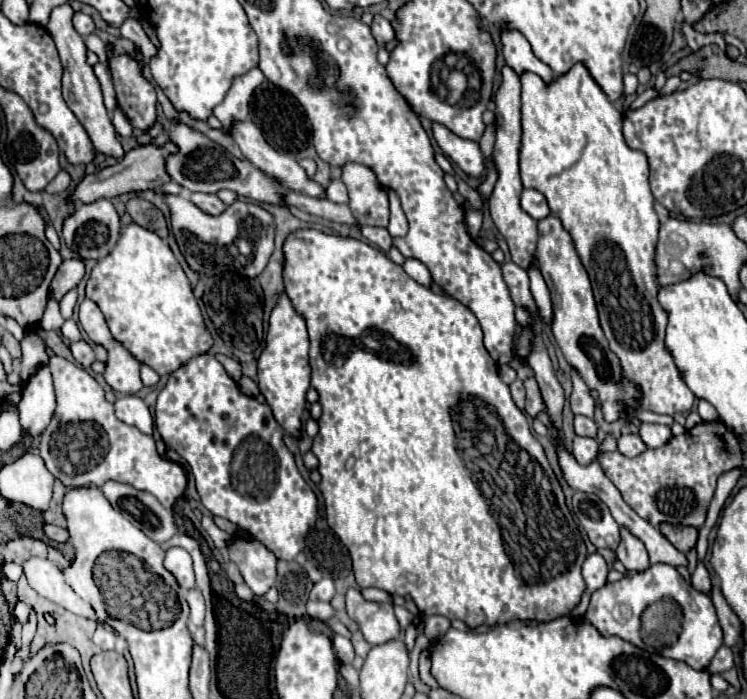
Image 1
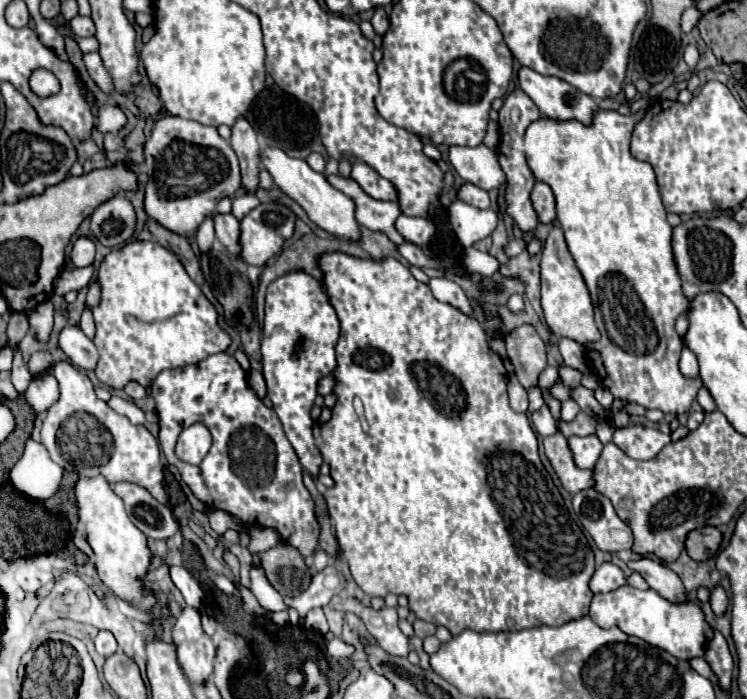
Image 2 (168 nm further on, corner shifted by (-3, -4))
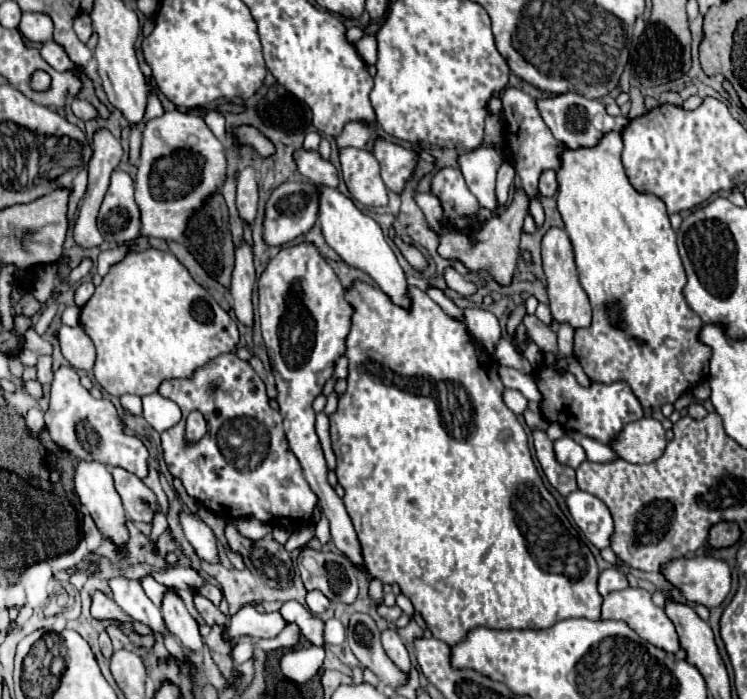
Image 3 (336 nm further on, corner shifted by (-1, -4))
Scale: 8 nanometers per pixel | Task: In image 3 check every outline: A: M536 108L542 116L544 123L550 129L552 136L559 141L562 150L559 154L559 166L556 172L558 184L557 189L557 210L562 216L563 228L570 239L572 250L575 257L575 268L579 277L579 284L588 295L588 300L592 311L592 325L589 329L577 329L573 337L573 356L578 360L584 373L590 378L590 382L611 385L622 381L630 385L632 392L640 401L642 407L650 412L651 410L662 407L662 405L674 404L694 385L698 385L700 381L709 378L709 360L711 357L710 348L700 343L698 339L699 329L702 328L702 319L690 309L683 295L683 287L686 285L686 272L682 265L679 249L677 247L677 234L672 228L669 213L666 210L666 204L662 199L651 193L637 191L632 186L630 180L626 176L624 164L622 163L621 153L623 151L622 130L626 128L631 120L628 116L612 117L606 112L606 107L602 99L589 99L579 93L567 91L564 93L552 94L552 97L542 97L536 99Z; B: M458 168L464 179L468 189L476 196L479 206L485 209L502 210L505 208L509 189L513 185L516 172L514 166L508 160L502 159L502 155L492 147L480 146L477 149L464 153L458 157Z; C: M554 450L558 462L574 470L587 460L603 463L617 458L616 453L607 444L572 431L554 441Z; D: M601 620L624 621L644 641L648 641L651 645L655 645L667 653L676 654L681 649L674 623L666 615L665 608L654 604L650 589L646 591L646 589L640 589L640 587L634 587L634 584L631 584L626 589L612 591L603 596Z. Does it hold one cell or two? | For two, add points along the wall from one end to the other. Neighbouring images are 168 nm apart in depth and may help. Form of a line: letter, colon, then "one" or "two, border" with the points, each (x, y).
A: two, border (620, 132), (610, 130), (592, 145), (571, 148), (561, 144)
B: two, border (504, 160), (496, 173), (494, 194), (497, 208)
C: two, border (566, 434), (583, 448), (587, 459)
D: one

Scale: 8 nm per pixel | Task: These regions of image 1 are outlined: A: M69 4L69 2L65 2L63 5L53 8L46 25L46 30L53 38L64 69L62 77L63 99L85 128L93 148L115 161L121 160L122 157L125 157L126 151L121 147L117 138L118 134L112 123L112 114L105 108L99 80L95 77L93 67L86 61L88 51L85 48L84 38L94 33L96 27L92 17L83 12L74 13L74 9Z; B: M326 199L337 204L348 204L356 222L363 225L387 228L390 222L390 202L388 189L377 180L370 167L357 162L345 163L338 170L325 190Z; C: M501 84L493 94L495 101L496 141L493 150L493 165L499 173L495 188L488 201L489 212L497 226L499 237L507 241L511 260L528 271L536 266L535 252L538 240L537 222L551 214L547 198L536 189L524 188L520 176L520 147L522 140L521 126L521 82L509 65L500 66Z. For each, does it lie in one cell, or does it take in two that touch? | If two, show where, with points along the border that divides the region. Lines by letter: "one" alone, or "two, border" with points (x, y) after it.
A: two, border (74, 13), (71, 17), (72, 27), (83, 38)
B: two, border (338, 175), (346, 188), (348, 203)
C: two, border (524, 188), (519, 197), (520, 206), (537, 221)

